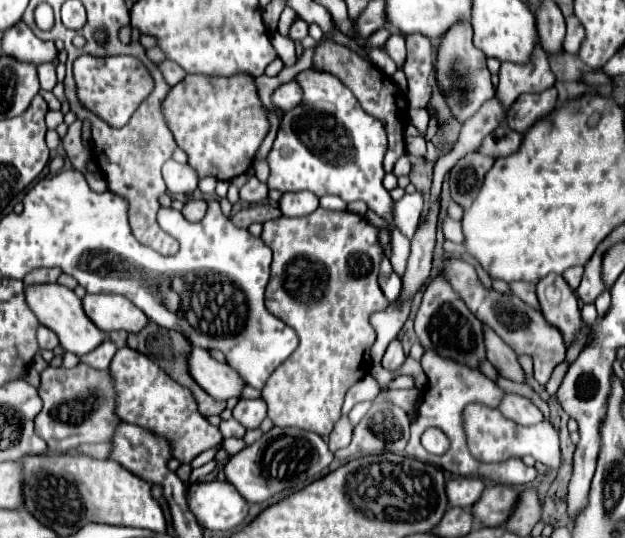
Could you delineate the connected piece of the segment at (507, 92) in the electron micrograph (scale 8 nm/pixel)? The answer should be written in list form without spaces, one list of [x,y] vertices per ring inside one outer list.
[[[535,46],[535,58],[527,66],[515,66],[515,62],[503,62],[499,70],[497,98],[509,108],[523,92],[541,92],[555,84],[555,76],[549,68],[547,54]]]

